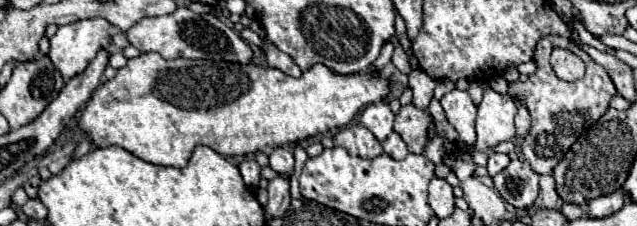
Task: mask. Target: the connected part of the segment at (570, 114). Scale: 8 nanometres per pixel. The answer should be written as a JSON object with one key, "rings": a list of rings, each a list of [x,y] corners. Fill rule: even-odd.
{"rings":[[[562,35],[542,37],[538,41],[536,53],[534,53],[534,61],[538,65],[536,73],[530,75],[526,83],[510,83],[510,87],[508,87],[508,95],[512,99],[522,99],[522,103],[530,111],[532,127],[530,127],[528,137],[522,143],[522,153],[524,153],[526,161],[530,163],[530,167],[540,175],[552,173],[552,169],[558,165],[562,155],[572,147],[572,143],[576,143],[576,139],[590,125],[594,125],[606,113],[606,109],[610,107],[610,99],[616,95],[616,87],[614,87],[610,75],[606,73],[606,69],[600,67],[598,63],[594,63],[588,57],[588,53],[584,53],[580,47],[576,47],[576,45],[570,47],[570,43],[572,41]],[[552,47],[568,47],[570,51],[574,49],[574,53],[580,55],[586,63],[584,77],[578,81],[572,81],[572,83],[558,79],[548,61]],[[544,133],[548,133],[548,135],[544,135]]]}

